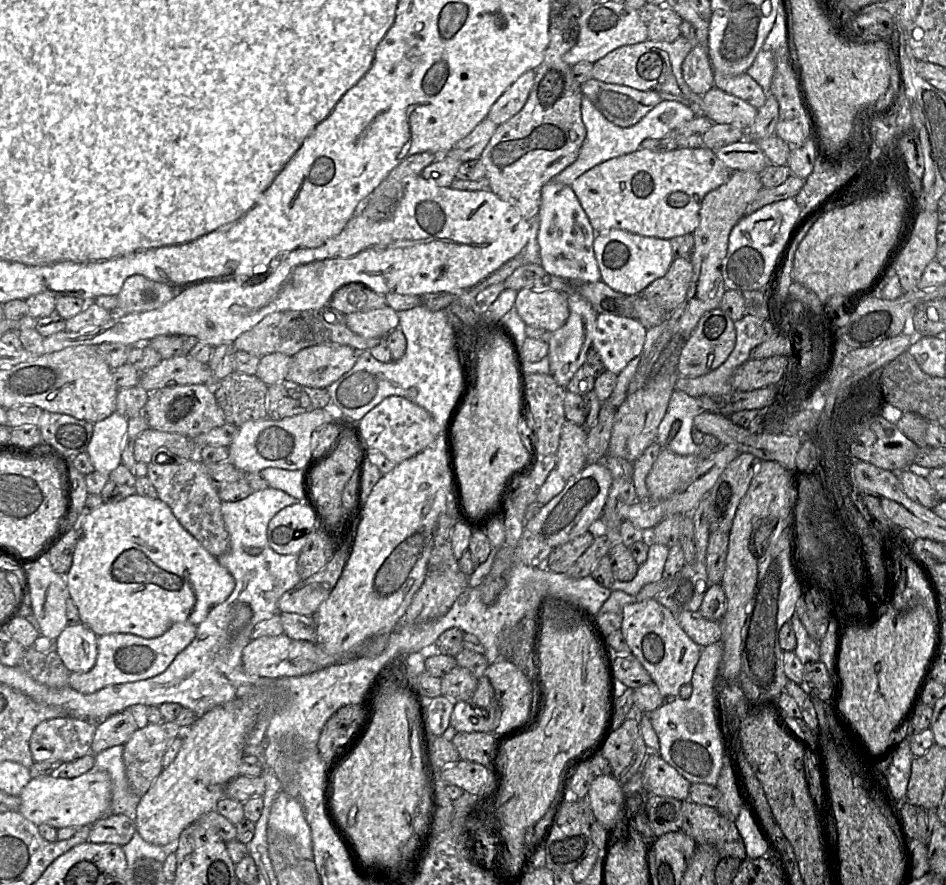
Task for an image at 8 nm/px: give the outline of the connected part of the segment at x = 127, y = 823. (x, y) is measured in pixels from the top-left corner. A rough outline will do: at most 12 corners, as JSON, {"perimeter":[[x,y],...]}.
{"perimeter":[[108,814],[92,824],[88,841],[124,846],[133,819]]}

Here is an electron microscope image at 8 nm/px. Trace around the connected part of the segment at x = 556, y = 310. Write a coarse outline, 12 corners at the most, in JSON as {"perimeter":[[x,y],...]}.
{"perimeter":[[521,289],[514,308],[527,326],[560,329],[568,295]]}

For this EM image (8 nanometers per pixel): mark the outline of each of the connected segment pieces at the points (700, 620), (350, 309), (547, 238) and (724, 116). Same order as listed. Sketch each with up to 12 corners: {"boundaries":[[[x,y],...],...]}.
{"boundaries":[[[683,611],[678,622],[701,648],[721,640],[719,621]],[[359,283],[336,290],[329,306],[347,315],[387,306]],[[544,185],[538,220],[547,273],[601,281],[596,232],[571,186]],[[713,87],[703,96],[713,124],[749,128],[758,109]]]}

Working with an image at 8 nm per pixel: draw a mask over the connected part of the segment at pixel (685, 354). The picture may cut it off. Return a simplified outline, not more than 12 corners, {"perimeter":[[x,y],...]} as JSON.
{"perimeter":[[705,313],[681,351],[679,376],[714,371],[735,345],[734,321]]}

